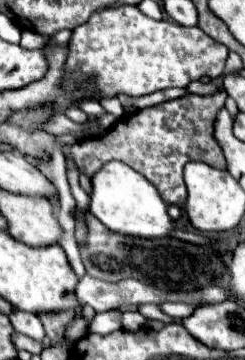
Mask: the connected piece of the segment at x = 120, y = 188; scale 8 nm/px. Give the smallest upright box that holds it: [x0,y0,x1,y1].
[89,162,175,238]

